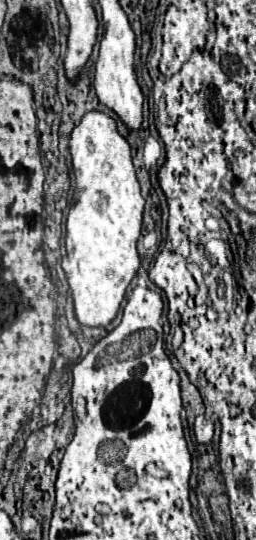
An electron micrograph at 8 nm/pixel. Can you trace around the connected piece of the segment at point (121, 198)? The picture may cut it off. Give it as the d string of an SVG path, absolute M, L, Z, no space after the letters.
M100 111L86 113L80 125L76 125L74 131L70 133L70 153L72 153L76 189L74 189L74 201L66 219L66 257L62 259L62 269L72 289L78 323L84 327L106 327L118 315L126 289L140 269L136 243L142 231L144 197L140 193L136 169L132 165L130 145L116 131L116 123L108 115Z

